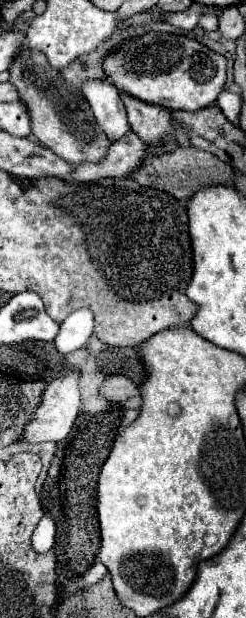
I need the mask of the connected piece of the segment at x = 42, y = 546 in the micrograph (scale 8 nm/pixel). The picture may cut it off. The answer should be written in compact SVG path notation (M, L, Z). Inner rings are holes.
M45 515L45 517L39 521L39 525L37 525L37 529L35 529L31 541L33 541L33 551L37 551L37 553L47 553L49 549L53 549L55 523L53 523L53 519L51 519L49 515Z

